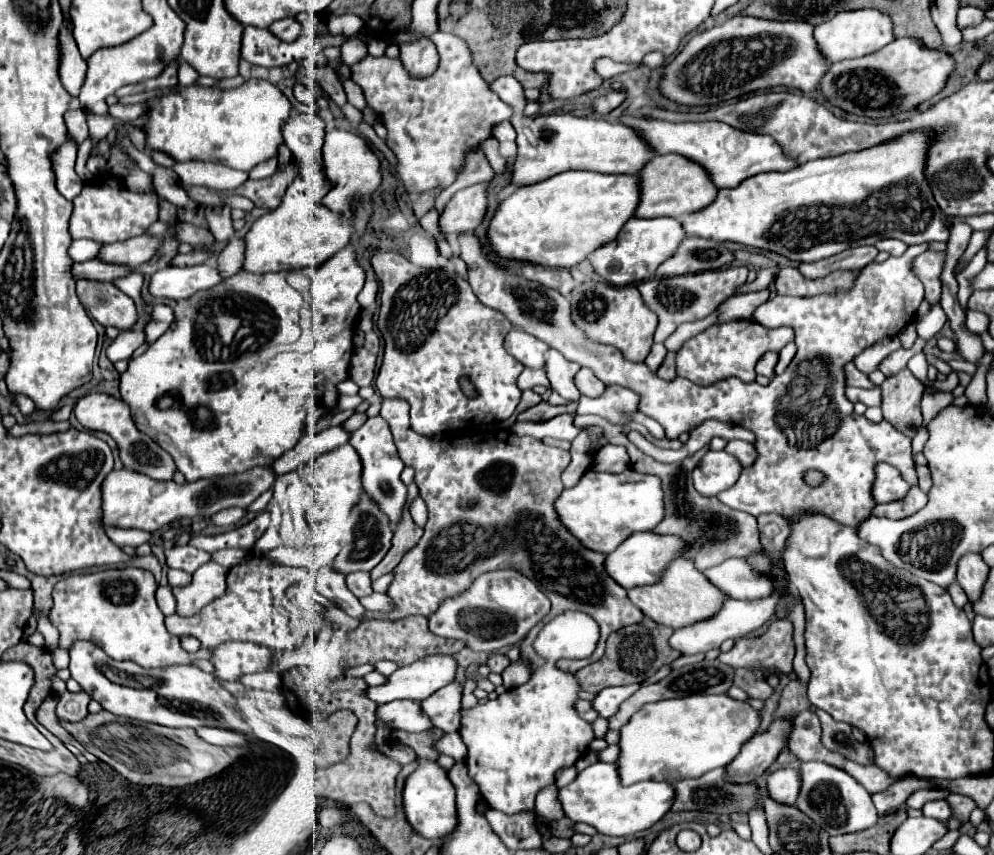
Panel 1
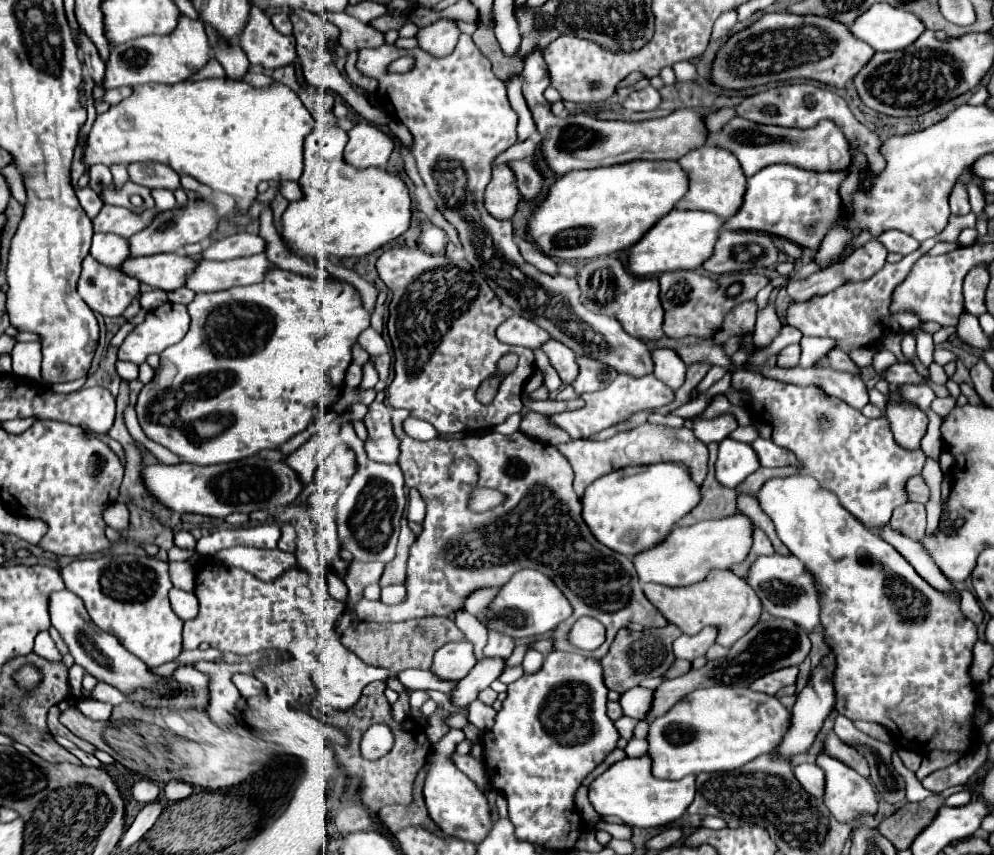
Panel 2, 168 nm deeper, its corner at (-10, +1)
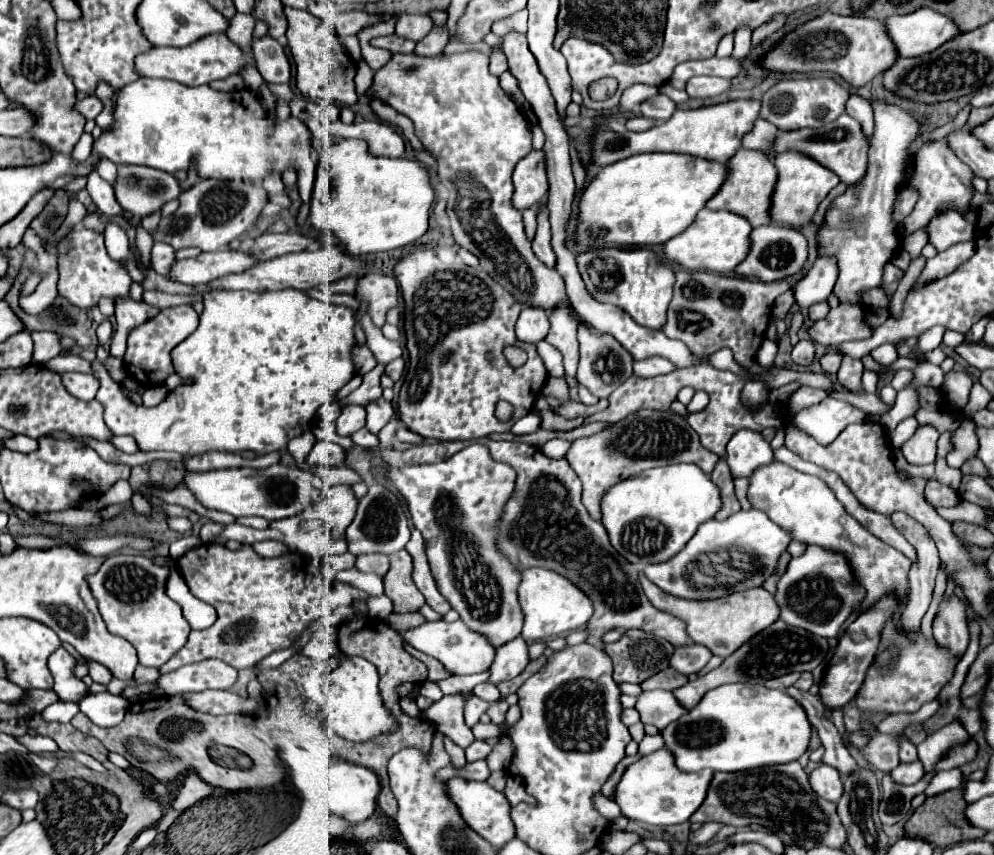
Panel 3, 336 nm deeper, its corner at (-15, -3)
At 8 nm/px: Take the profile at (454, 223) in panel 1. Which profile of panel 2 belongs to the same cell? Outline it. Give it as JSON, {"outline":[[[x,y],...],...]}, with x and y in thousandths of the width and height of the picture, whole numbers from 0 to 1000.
{"outline":[[[512,192],[498,194],[494,215],[490,218],[490,227],[488,227],[488,241],[492,250],[502,257],[510,257],[518,250],[522,234],[524,227],[514,194]]]}

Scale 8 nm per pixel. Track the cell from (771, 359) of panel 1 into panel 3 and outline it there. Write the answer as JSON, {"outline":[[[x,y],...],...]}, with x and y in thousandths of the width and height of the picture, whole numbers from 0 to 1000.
{"outline":[[[805,398],[797,409],[797,423],[813,428],[821,419],[821,405],[817,398]]]}

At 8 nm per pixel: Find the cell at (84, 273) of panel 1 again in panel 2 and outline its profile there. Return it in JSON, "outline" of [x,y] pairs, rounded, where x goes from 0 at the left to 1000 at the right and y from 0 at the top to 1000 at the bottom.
{"outline":[[[170,295],[170,297],[156,297],[144,302],[130,302],[122,311],[122,316],[154,337],[174,342],[186,335],[188,325],[196,318],[198,309],[200,306],[188,297]]]}

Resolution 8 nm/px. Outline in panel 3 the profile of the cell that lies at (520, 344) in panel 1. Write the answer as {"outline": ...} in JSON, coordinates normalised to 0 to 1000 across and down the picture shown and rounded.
{"outline":[[[527,360],[519,377],[519,395],[523,400],[539,402],[549,395],[553,386],[551,365],[545,360]]]}

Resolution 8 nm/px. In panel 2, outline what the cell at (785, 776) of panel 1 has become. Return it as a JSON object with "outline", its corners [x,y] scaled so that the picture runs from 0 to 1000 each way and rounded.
{"outline":[[[806,894],[800,898],[800,908],[806,919],[820,933],[828,933],[830,926],[830,903],[822,894]]]}

